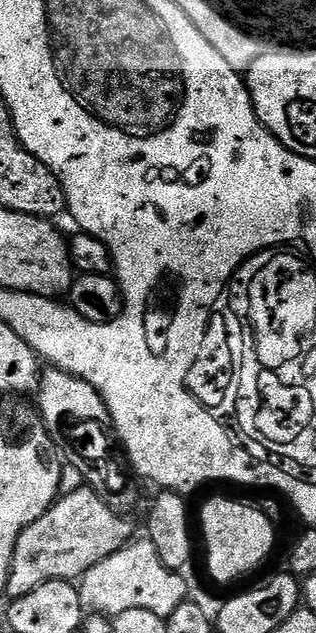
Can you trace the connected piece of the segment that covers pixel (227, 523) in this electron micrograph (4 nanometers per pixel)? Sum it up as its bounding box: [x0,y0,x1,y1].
[201,497,277,585]

